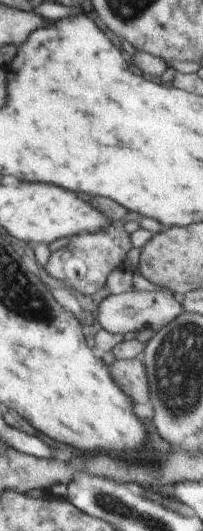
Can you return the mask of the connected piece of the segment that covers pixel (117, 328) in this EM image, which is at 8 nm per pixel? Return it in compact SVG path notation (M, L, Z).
M166 289L110 293L106 298L101 299L97 312L97 328L122 335L144 330L144 328L149 329L152 333L158 332L162 330L162 326L166 326L168 322L172 322L174 318L183 313L179 297Z

